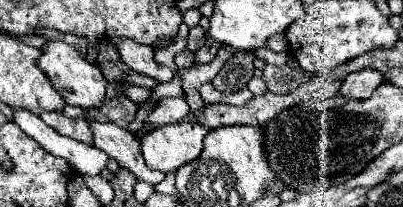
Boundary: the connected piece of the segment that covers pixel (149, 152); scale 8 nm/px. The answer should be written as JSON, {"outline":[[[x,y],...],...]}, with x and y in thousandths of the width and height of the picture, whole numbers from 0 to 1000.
{"outline":[[[489,580],[380,628],[350,667],[355,763],[375,821],[434,831],[499,744],[514,638]]]}

